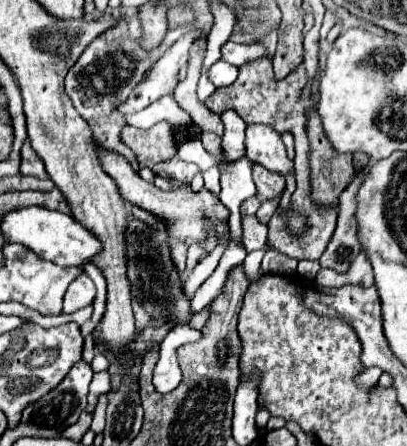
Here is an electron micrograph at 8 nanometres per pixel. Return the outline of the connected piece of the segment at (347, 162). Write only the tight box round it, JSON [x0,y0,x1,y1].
[308,112,354,206]

